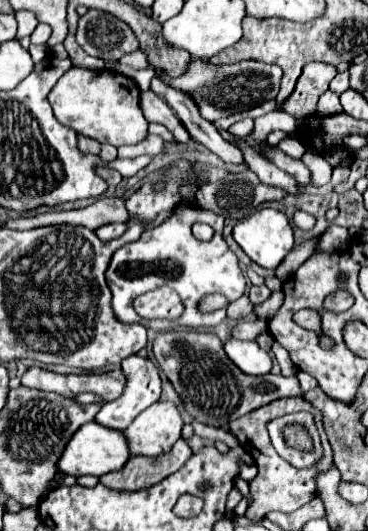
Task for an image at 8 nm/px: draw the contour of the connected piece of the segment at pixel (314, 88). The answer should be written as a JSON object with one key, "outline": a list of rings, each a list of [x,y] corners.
{"outline":[[[309,62],[299,76],[299,82],[293,94],[277,104],[277,110],[283,110],[291,116],[309,116],[317,110],[319,96],[329,88],[329,82],[335,78],[337,70],[331,64]]]}

